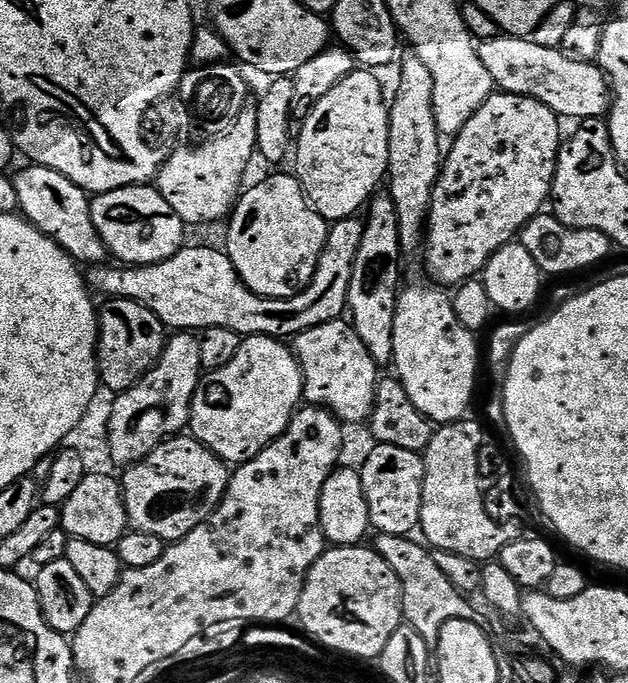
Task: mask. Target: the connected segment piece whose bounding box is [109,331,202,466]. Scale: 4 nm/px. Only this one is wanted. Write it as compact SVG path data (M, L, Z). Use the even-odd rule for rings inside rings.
M177 331L164 346L160 361L130 390L119 393L110 419L110 452L118 466L131 466L157 446L189 427L192 396L202 383L200 336Z

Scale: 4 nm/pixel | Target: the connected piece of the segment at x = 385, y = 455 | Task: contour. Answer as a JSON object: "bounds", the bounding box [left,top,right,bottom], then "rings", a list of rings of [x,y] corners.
{"bounds":[358,444,424,536],"rings":[[[376,444],[368,452],[364,465],[358,468],[362,488],[366,490],[366,502],[370,506],[372,528],[382,536],[412,536],[419,529],[422,514],[422,490],[424,489],[424,457],[421,453],[402,450],[402,446]]]}

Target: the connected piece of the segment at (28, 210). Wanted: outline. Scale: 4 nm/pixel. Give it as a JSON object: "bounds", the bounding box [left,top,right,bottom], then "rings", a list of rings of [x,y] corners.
{"bounds":[14,164,106,266],"rings":[[[40,164],[24,167],[28,168],[14,176],[18,186],[20,212],[24,219],[31,222],[39,232],[49,236],[58,246],[62,246],[62,250],[69,252],[73,260],[88,266],[105,263],[106,249],[92,221],[89,193],[70,182],[70,178],[58,174],[58,170],[43,168]]]}

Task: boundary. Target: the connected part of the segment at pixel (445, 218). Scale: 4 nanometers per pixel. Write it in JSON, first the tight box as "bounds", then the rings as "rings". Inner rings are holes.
{"bounds":[422,90,562,286],"rings":[[[499,90],[493,91],[492,97],[486,102],[482,102],[482,106],[478,110],[478,114],[474,114],[474,118],[470,118],[470,122],[466,126],[462,126],[462,130],[451,141],[452,149],[447,149],[446,155],[442,160],[440,169],[440,177],[436,183],[436,189],[432,195],[432,206],[428,211],[428,223],[424,239],[422,241],[422,249],[424,248],[424,264],[428,267],[428,272],[433,276],[431,279],[440,286],[459,286],[479,277],[485,266],[490,262],[490,258],[498,250],[502,250],[502,246],[513,243],[519,237],[520,231],[530,223],[535,216],[541,215],[545,211],[544,203],[549,203],[552,195],[552,179],[556,177],[556,160],[560,156],[562,147],[562,135],[560,136],[561,117],[557,116],[554,110],[550,110],[550,106],[546,106],[542,102],[538,102],[534,98],[526,98],[518,94],[510,94]]]}

